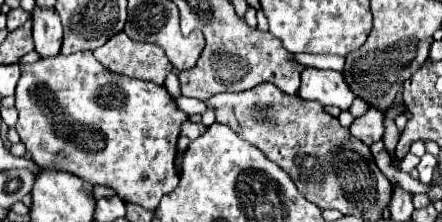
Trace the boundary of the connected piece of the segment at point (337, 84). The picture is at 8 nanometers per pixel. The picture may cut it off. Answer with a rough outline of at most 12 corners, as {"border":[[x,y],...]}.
{"border":[[303,68],[297,94],[347,110],[355,98],[341,72]]}

